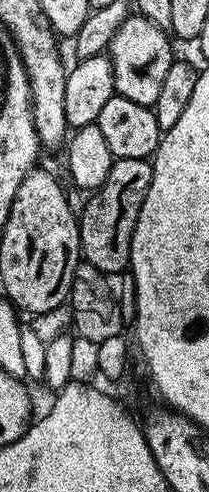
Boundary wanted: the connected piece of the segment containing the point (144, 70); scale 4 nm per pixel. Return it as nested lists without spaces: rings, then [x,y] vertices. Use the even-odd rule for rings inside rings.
[[[140,16],[124,18],[107,51],[113,63],[114,91],[127,100],[135,100],[135,104],[154,106],[159,100],[159,87],[167,77],[167,68],[171,68],[175,60],[172,44],[170,35],[151,20]]]

